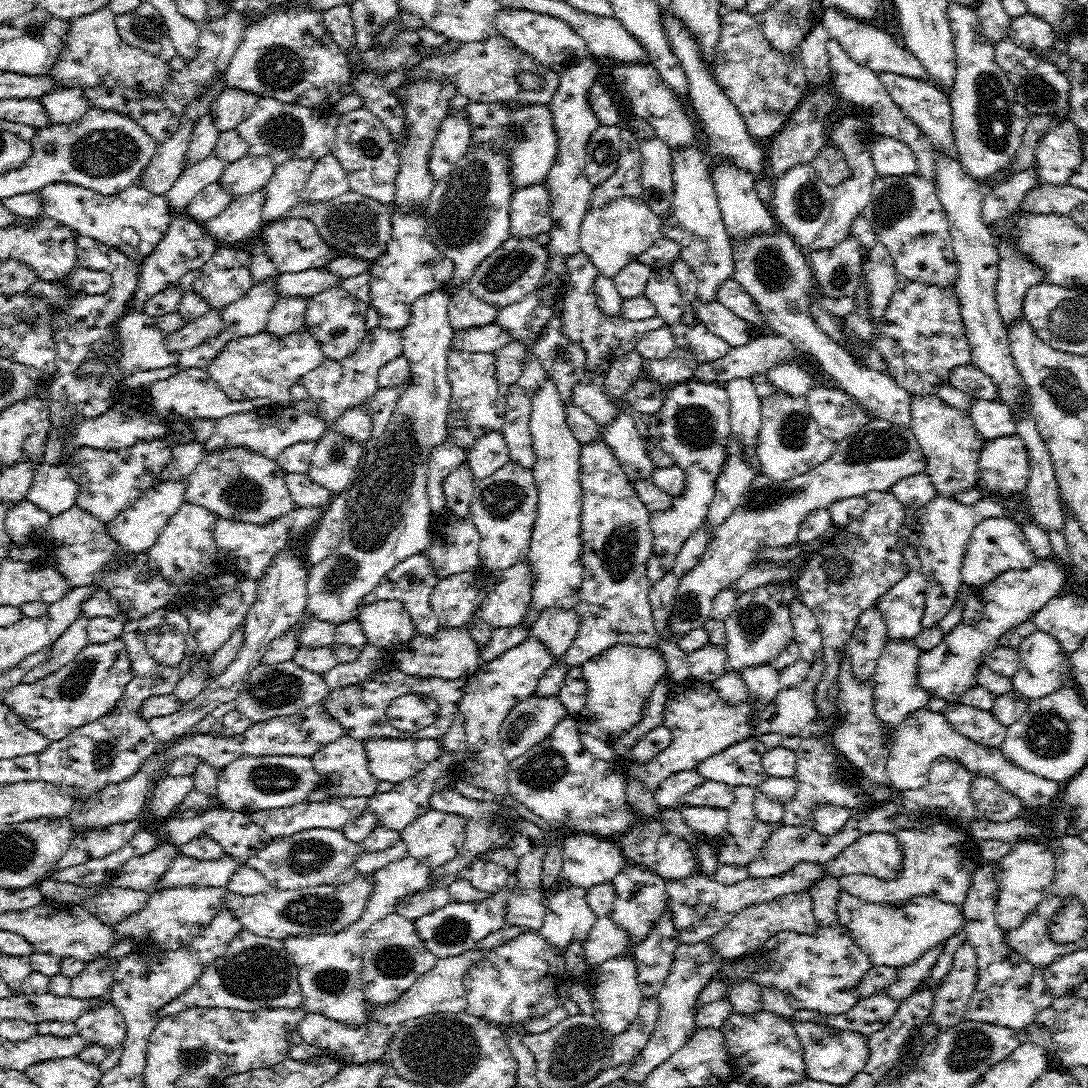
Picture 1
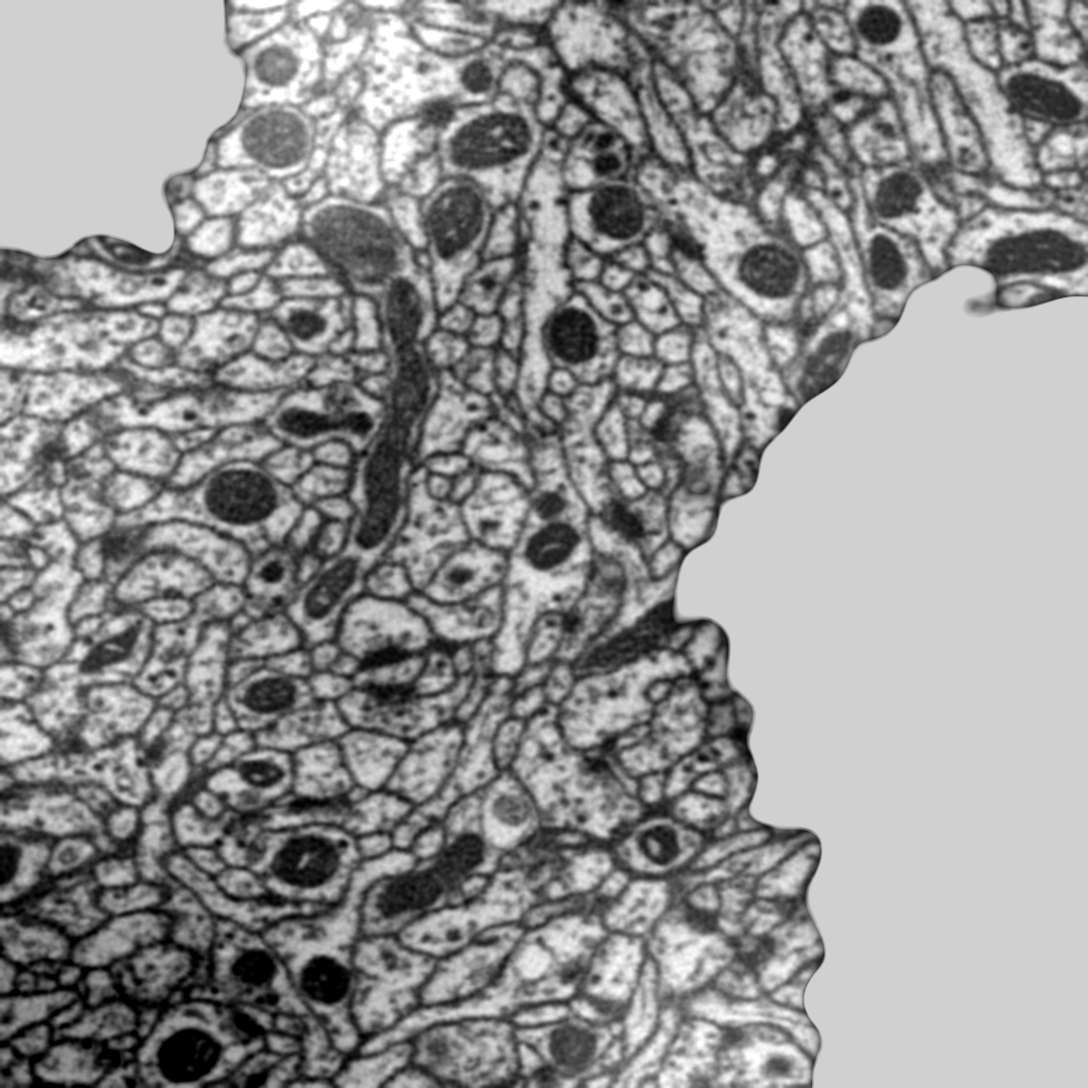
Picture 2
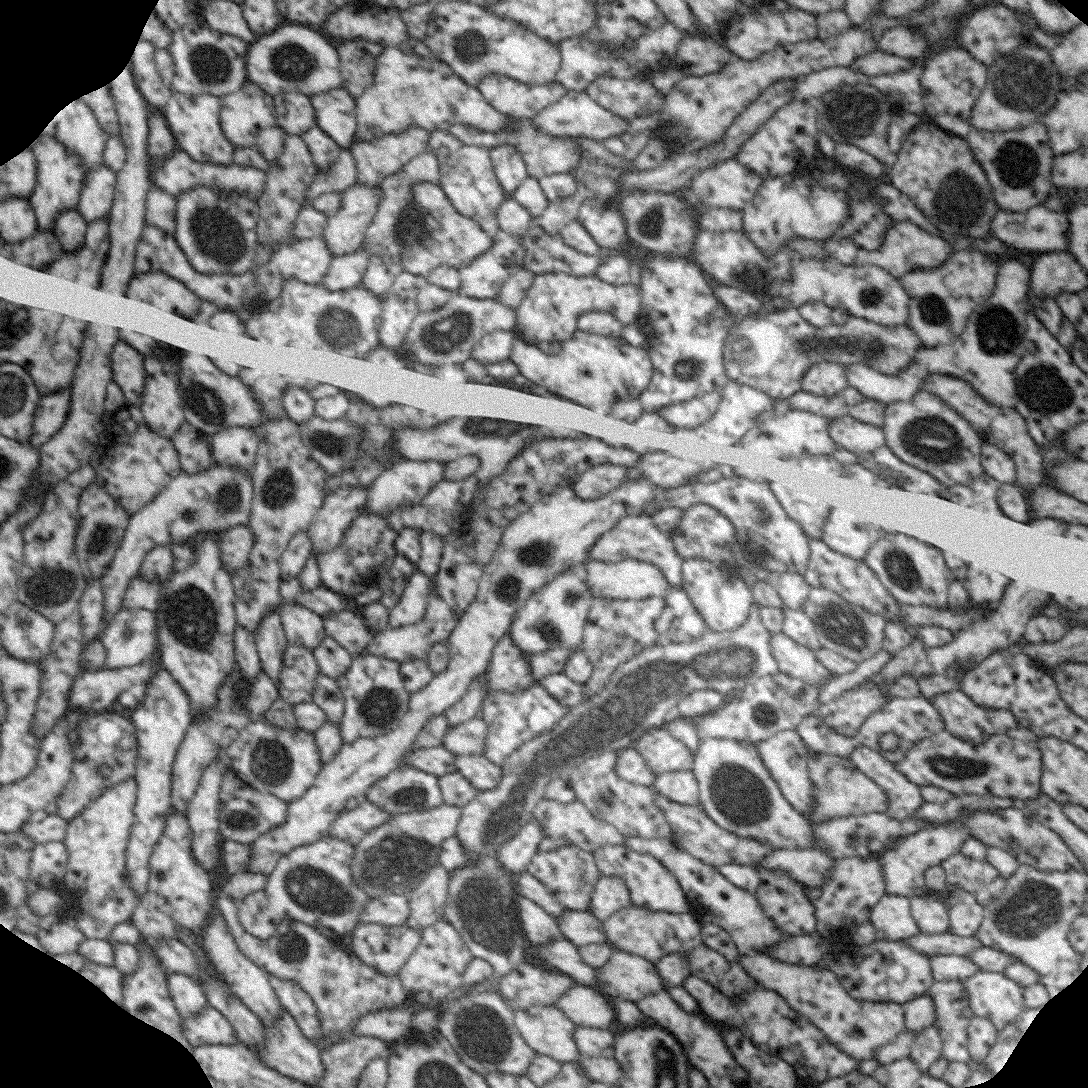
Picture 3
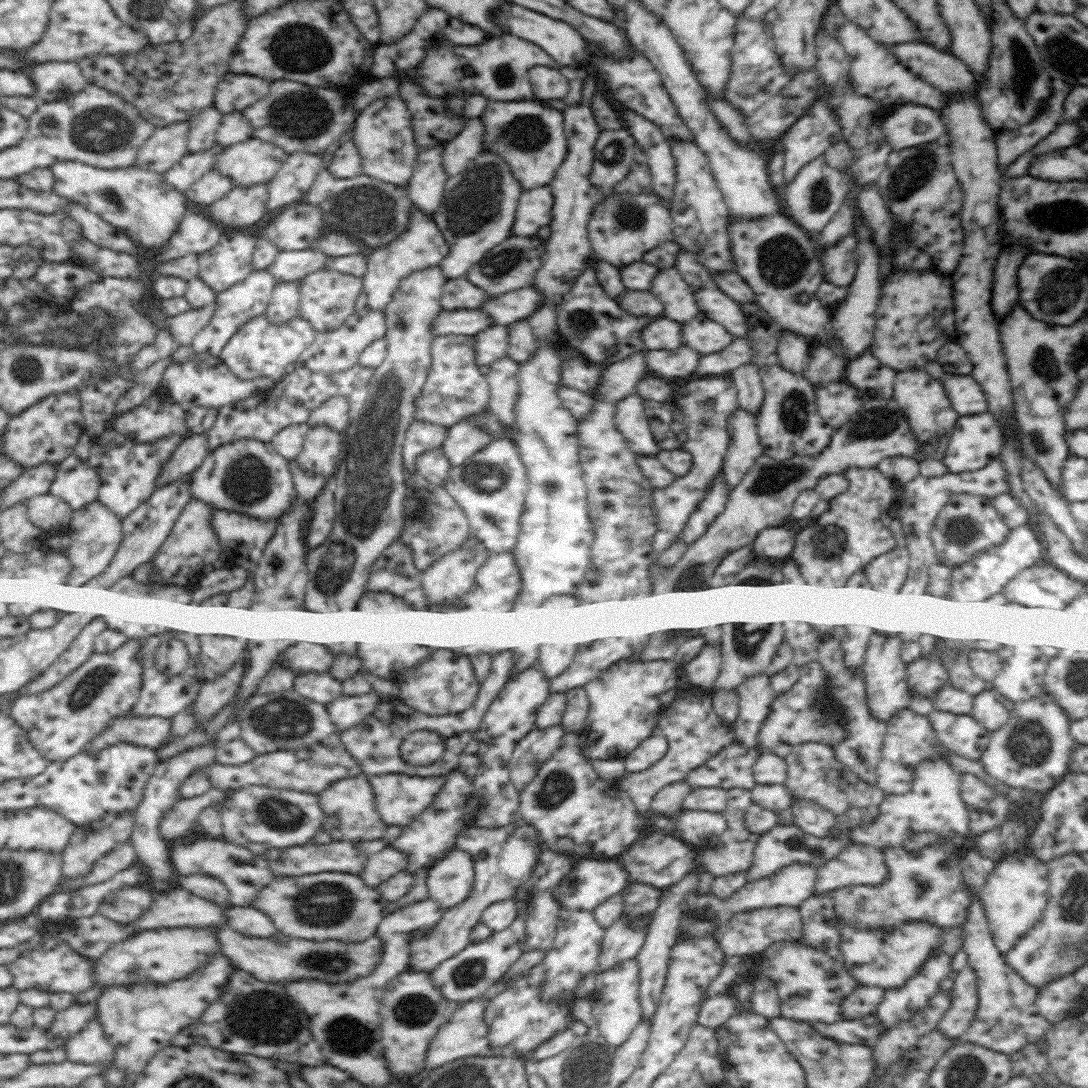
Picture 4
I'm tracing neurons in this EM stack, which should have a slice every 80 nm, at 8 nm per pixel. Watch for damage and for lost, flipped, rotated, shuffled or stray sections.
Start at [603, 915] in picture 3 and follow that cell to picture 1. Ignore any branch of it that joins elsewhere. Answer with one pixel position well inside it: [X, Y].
[287, 316]

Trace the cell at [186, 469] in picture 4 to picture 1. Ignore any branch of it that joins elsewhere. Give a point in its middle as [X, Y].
[186, 457]

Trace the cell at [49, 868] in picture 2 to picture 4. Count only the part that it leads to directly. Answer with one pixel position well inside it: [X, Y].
[89, 843]

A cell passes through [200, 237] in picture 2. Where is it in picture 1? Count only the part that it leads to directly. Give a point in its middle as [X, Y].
[240, 220]

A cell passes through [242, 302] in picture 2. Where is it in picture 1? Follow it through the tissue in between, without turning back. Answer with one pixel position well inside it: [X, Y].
[309, 283]

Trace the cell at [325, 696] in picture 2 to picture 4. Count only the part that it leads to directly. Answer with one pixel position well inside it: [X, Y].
[347, 711]

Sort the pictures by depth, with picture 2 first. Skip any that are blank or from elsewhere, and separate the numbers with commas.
2, 3, 4, 1

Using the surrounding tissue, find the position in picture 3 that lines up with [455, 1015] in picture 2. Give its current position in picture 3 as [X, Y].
[922, 218]

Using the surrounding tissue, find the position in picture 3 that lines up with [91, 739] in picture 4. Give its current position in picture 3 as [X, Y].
[996, 731]

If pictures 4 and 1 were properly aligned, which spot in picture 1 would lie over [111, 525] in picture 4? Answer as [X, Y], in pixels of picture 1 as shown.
[89, 535]

